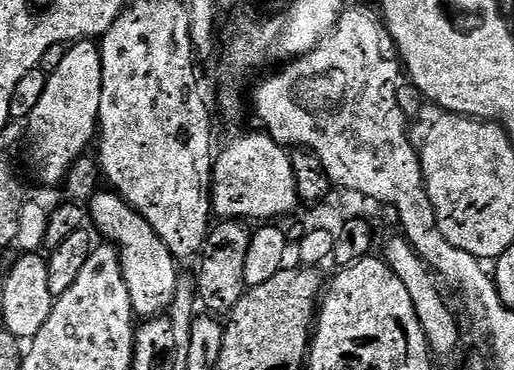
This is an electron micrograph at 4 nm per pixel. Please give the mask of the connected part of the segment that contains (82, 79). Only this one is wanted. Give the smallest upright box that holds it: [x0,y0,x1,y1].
[27,40,102,185]

